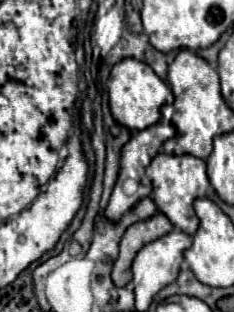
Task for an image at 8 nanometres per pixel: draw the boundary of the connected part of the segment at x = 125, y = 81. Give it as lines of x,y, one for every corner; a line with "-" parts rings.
124,58
112,68
108,79
108,94
114,120
130,130
144,130
156,124
160,118
160,108
174,102
172,90
156,76
156,72
148,64
136,58

